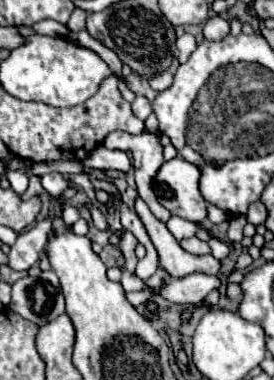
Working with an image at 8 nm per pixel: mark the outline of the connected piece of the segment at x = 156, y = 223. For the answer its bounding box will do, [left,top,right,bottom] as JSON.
[134,198,220,278]

